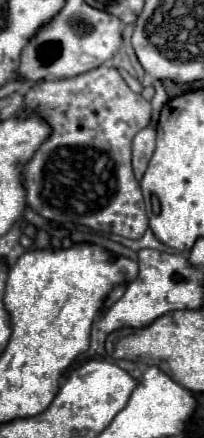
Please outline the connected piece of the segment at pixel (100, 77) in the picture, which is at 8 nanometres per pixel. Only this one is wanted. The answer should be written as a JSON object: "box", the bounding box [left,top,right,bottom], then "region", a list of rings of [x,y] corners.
{"box":[22,64,150,240],"region":[[[104,64],[74,78],[40,82],[24,98],[24,108],[40,112],[52,126],[50,138],[38,148],[22,172],[22,182],[28,192],[28,206],[52,222],[82,224],[98,232],[120,234],[132,240],[142,238],[148,230],[148,218],[140,182],[132,172],[130,146],[136,132],[146,128],[150,122],[150,102],[140,94],[134,94],[114,66]]]}

